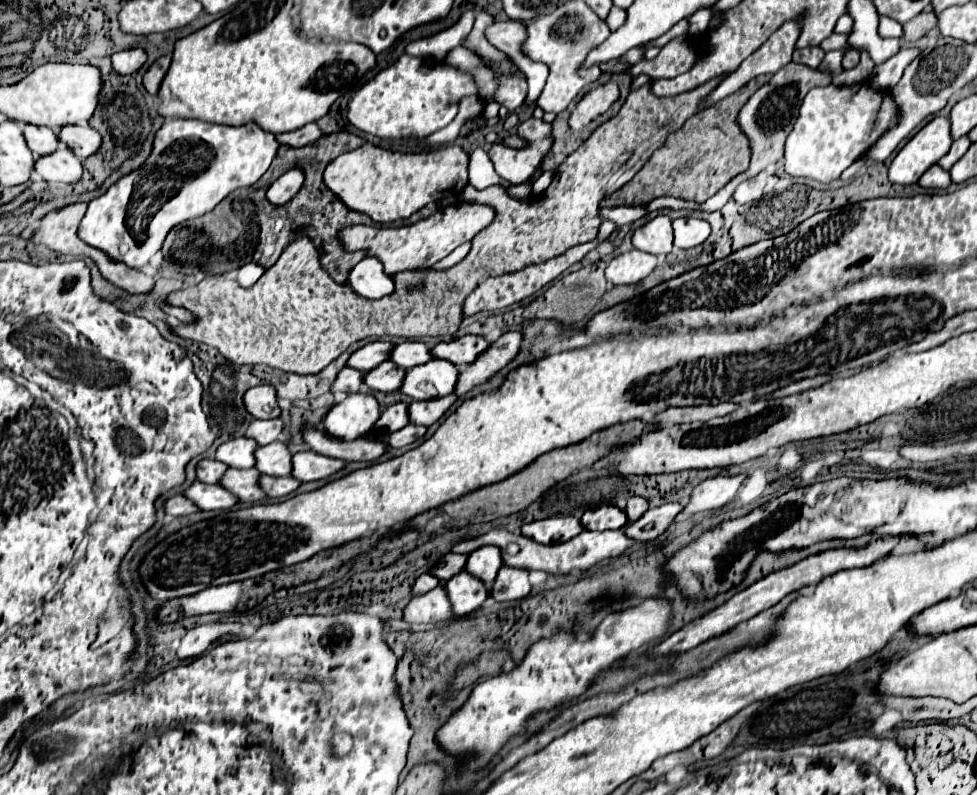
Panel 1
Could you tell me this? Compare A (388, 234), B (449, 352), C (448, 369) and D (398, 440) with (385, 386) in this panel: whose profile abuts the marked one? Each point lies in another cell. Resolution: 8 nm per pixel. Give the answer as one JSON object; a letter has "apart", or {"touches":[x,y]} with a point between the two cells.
{"A":"apart","B":"apart","C":{"touches":[403,379]},"D":"apart"}

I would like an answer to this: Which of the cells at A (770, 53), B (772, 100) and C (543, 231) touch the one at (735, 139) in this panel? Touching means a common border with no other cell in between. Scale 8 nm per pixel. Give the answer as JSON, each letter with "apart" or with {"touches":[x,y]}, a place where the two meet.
{"A":{"touches":[736,90]},"B":{"touches":[734,176]},"C":{"touches":[650,157]}}

